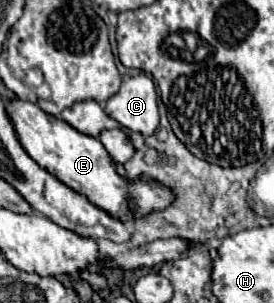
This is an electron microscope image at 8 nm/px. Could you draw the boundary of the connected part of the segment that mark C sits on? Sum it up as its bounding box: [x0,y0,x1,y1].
[105,74,159,136]

